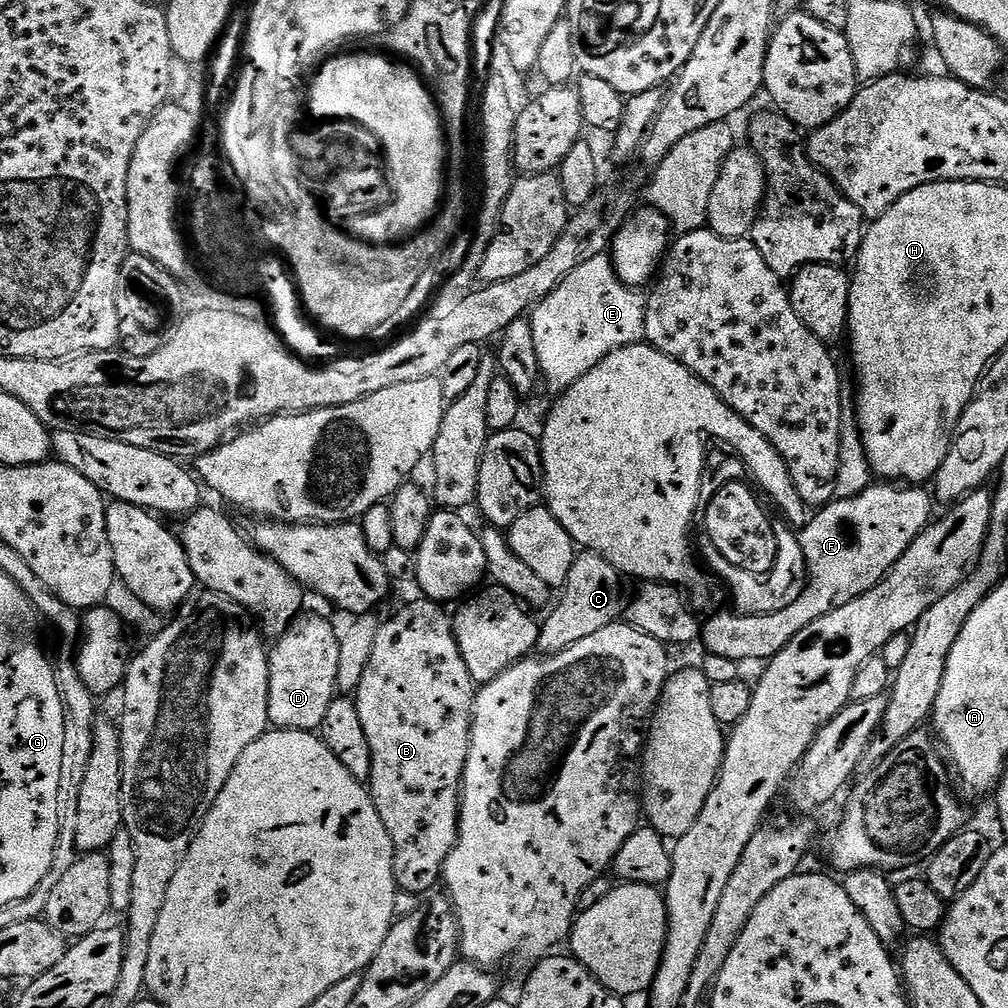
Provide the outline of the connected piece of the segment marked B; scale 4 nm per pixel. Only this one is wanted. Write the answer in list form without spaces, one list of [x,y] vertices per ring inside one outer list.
[[[419,598],[420,600],[416,600],[413,604],[408,604],[404,609],[401,610],[400,613],[397,614],[396,617],[393,618],[392,621],[385,623],[383,627],[381,627],[380,633],[378,634],[378,638],[374,642],[374,654],[370,654],[370,660],[366,665],[365,673],[362,674],[361,684],[356,688],[354,693],[354,699],[356,705],[358,706],[358,718],[362,718],[362,727],[366,730],[366,742],[370,742],[370,754],[372,755],[372,778],[370,781],[370,791],[372,793],[372,801],[374,802],[374,806],[378,810],[378,818],[382,818],[382,826],[386,826],[386,830],[390,834],[390,842],[394,846],[394,874],[396,875],[396,887],[397,889],[406,891],[406,892],[414,892],[417,894],[423,894],[423,892],[428,892],[431,890],[435,884],[438,884],[438,881],[441,879],[444,863],[446,862],[446,858],[450,854],[450,850],[454,850],[454,846],[456,845],[456,839],[458,838],[458,834],[460,833],[460,789],[464,783],[464,771],[466,770],[466,758],[468,757],[468,752],[472,748],[472,711],[474,710],[474,706],[476,705],[476,694],[478,691],[477,681],[474,679],[473,669],[470,667],[469,661],[466,659],[466,654],[464,651],[460,649],[460,642],[456,635],[456,629],[454,627],[454,620],[451,615],[448,616],[443,612],[445,610],[439,603],[436,603],[433,600],[429,600],[427,598]]]

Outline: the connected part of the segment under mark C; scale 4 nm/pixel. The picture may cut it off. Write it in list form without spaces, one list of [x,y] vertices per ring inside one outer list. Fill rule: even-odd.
[[[581,551],[570,566],[570,574],[559,593],[560,605],[553,610],[552,616],[542,620],[538,648],[544,656],[553,656],[598,630],[617,623],[624,612],[624,584],[622,574],[606,558],[597,552]]]

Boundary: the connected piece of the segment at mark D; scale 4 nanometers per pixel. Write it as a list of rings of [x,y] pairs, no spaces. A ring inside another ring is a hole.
[[[304,614],[289,624],[281,636],[284,637],[276,645],[271,645],[268,654],[268,669],[270,670],[269,725],[276,730],[315,733],[322,726],[322,722],[326,718],[326,710],[330,710],[330,702],[338,692],[336,687],[340,652],[338,628],[336,632],[335,626],[330,621],[323,620],[320,616]]]

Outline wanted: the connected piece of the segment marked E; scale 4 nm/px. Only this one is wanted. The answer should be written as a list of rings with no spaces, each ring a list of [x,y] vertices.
[[[597,254],[583,260],[574,271],[530,313],[534,330],[534,346],[538,349],[541,377],[555,390],[570,387],[582,374],[594,370],[602,358],[614,350],[638,344],[644,340],[646,300],[635,288],[621,282],[608,254]]]

